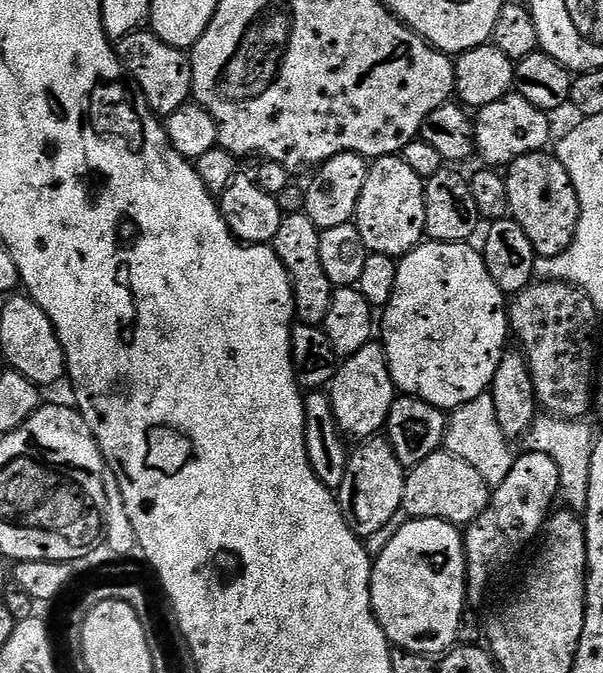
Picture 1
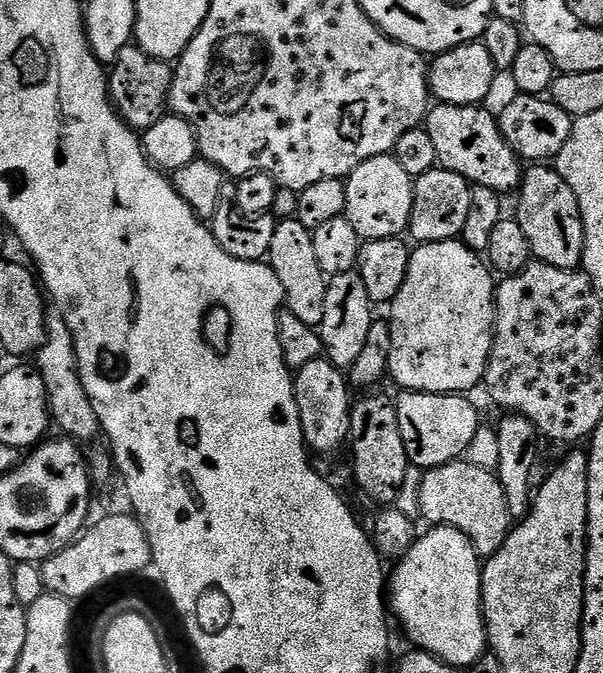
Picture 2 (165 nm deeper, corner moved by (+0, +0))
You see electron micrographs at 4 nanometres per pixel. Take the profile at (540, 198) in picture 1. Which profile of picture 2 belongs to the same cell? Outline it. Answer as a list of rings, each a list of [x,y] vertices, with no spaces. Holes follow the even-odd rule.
[[[532,166],[529,168],[532,169],[529,172],[527,169],[523,173],[520,182],[518,189],[520,201],[516,204],[514,219],[520,223],[522,231],[526,233],[526,239],[530,242],[533,257],[539,263],[558,266],[562,270],[579,269],[584,258],[584,223],[578,206],[578,198],[574,194],[574,190],[570,190],[568,183],[556,173],[555,167]]]

